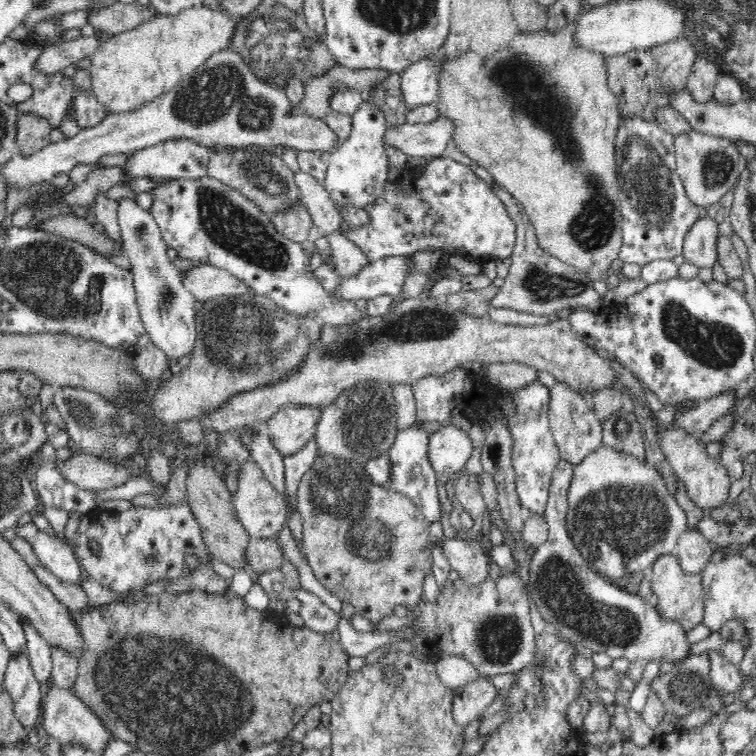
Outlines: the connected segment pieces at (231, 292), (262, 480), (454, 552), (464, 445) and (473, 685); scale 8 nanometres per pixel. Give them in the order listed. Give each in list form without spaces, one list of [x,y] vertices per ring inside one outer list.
[[[212,264],[188,268],[184,272],[183,285],[200,303],[206,302],[208,298],[240,296],[252,292],[244,281]]]
[[[252,460],[246,462],[235,471],[236,490],[232,489],[232,513],[236,513],[236,521],[244,525],[248,537],[266,539],[278,534],[278,530],[284,528],[287,519],[287,506],[284,496],[267,481],[263,470]]]
[[[460,536],[453,539],[442,538],[440,543],[451,569],[456,570],[463,582],[476,586],[488,579],[488,557],[480,550],[468,546]]]
[[[444,425],[428,439],[428,459],[437,482],[445,484],[448,478],[465,469],[474,446],[462,428]]]
[[[482,676],[453,690],[451,700],[454,702],[452,714],[455,722],[466,727],[494,702],[498,694],[496,687]]]

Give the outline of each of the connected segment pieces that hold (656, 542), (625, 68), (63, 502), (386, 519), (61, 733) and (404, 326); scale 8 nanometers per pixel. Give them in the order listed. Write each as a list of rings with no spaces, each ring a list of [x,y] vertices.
[[[604,444],[573,468],[567,503],[566,525],[572,542],[601,576],[611,580],[638,572],[649,575],[656,559],[662,554],[673,553],[680,535],[688,530],[687,514],[682,510],[676,496],[672,496],[667,489],[662,474],[648,464],[646,459],[640,460],[632,455],[617,452]]]
[[[680,38],[679,41],[607,57],[607,85],[617,96],[621,115],[656,122],[656,108],[669,106],[668,94],[687,88],[687,78],[698,55],[688,40]]]
[[[49,440],[39,451],[42,464],[36,468],[34,484],[40,506],[75,511],[80,515],[96,509],[95,491],[77,487],[62,476],[57,468],[55,450]]]
[[[320,455],[312,464],[304,476],[298,483],[296,492],[296,510],[303,520],[303,544],[302,550],[306,556],[307,563],[312,567],[315,577],[320,581],[320,584],[332,595],[334,595],[340,602],[345,601],[350,603],[355,612],[368,618],[370,622],[379,623],[384,620],[388,614],[394,612],[394,608],[398,605],[404,605],[406,608],[416,607],[423,598],[424,578],[431,573],[432,568],[432,551],[431,551],[431,534],[429,532],[430,523],[422,514],[419,507],[411,498],[406,495],[390,489],[388,486],[378,485],[370,482],[365,476],[365,466],[360,466],[358,463],[348,462],[344,459],[334,459],[332,455]]]
[[[49,683],[41,706],[43,712],[39,716],[39,734],[47,733],[61,745],[82,745],[94,753],[102,754],[105,746],[114,736],[103,724],[100,717],[90,710],[70,689],[60,688]]]
[[[408,297],[384,316],[366,313],[354,326],[321,324],[321,328],[323,337],[312,345],[307,361],[295,370],[296,374],[278,384],[236,394],[219,409],[202,414],[198,419],[203,432],[223,433],[231,428],[267,422],[284,404],[322,409],[336,401],[346,388],[361,382],[384,382],[394,386],[411,385],[420,378],[440,378],[464,363],[520,362],[537,371],[546,371],[555,381],[568,383],[576,391],[597,393],[616,385],[624,392],[609,360],[604,360],[583,342],[568,320],[544,326],[504,325],[494,322],[488,315],[478,317],[452,309],[447,299]]]

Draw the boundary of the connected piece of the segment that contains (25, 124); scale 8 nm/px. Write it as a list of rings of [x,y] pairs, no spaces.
[[[30,113],[20,114],[16,129],[20,154],[27,157],[42,150],[50,143],[50,130],[52,129],[44,118],[38,118]]]

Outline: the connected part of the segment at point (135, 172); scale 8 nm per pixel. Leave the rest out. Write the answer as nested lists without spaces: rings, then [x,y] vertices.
[[[190,139],[167,140],[148,147],[144,151],[133,152],[126,159],[125,170],[132,178],[200,179],[207,174],[208,159],[211,150]]]

